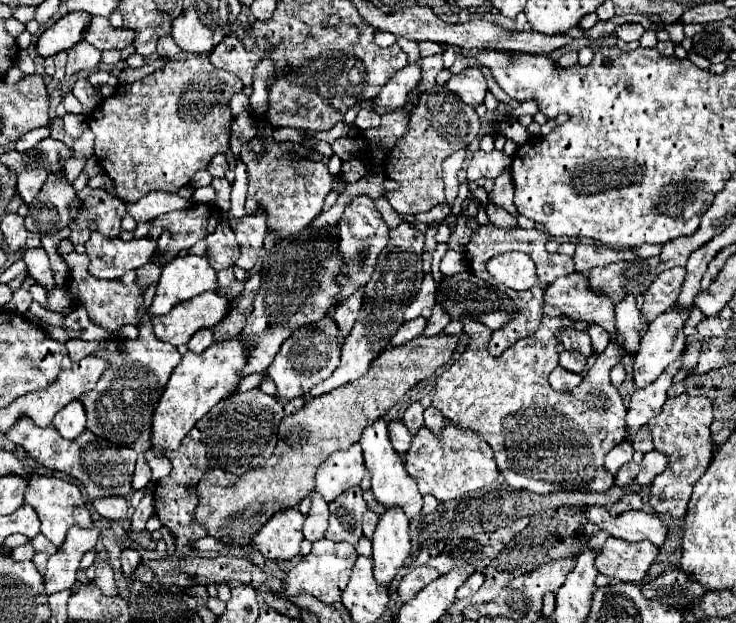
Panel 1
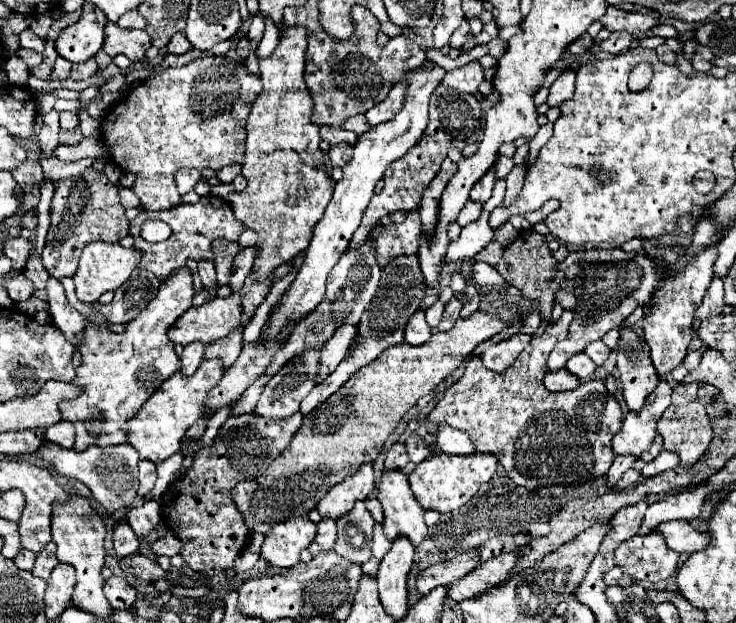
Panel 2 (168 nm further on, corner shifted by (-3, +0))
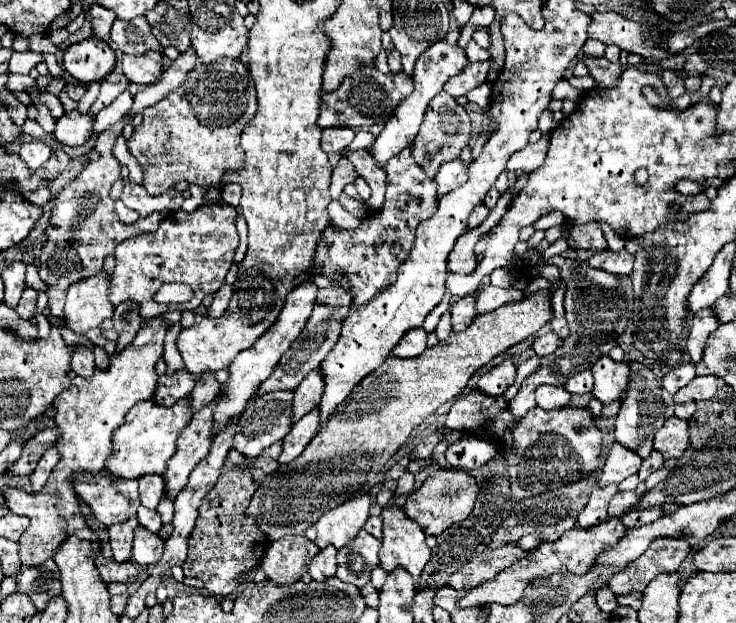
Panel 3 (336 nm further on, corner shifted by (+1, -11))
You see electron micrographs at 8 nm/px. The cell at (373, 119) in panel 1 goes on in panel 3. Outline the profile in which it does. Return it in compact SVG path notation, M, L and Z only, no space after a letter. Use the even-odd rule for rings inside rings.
M323 129L321 149L325 153L341 153L351 141L355 133L351 129Z

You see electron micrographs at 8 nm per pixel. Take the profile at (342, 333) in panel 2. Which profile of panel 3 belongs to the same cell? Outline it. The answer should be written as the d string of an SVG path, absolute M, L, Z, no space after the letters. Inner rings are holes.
M313 369L295 389L293 423L307 415L317 405L317 399L321 399L321 375L317 375L317 369Z

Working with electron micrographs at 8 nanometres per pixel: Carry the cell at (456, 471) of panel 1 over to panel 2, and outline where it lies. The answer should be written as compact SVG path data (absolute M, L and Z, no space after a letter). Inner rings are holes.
M475 452L469 456L433 454L415 466L415 470L409 474L409 484L417 502L425 510L451 512L469 502L469 498L479 490L479 486L493 478L495 470L497 470L497 458L493 454L483 454L483 452Z

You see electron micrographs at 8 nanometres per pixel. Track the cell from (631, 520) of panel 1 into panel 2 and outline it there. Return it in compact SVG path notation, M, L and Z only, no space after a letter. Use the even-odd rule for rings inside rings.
M673 520L673 522L663 522L655 528L657 532L663 534L667 546L679 554L691 554L695 550L705 548L709 542L709 536L703 532L697 532L693 526L689 526L685 520Z

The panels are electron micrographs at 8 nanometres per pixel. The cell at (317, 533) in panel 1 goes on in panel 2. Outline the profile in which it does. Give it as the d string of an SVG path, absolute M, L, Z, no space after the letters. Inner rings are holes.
M323 518L323 520L317 524L317 536L315 536L313 544L309 546L309 552L315 556L315 554L321 552L321 550L333 550L335 538L337 538L335 520L331 520L331 518Z

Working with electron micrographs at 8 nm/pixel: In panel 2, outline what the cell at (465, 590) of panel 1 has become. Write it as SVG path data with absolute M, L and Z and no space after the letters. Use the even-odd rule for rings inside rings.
M513 550L513 552L501 554L501 556L485 562L483 566L469 572L463 580L453 582L449 586L449 590L447 590L449 598L461 602L461 600L473 598L475 594L479 594L479 592L483 592L487 588L499 586L501 582L505 582L509 578L509 572L515 566L517 558L519 558L519 550Z

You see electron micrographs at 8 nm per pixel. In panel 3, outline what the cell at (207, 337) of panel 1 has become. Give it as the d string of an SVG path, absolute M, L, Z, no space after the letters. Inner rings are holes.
M181 369L175 375L161 375L157 383L157 391L153 395L153 403L161 405L173 405L179 399L185 399L193 389L193 377L189 371Z

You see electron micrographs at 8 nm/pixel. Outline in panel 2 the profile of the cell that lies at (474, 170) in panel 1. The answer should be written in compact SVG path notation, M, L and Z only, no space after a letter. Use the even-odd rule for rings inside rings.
M491 166L491 168L487 170L487 174L473 186L471 198L477 200L477 202L487 202L487 200L491 198L493 186L495 186L495 166Z

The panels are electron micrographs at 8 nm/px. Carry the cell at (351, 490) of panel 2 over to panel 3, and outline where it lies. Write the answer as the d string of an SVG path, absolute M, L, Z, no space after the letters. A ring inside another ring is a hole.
M361 495L351 501L345 501L341 507L335 507L333 511L327 511L315 523L317 527L315 545L319 549L327 545L343 549L345 545L349 545L369 519L369 503L371 495Z

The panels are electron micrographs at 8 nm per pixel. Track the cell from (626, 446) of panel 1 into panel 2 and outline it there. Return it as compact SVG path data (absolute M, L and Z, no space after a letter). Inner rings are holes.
M617 456L617 458L613 460L613 464L611 464L607 476L605 476L607 486L615 486L617 480L623 476L623 472L629 470L629 468L635 464L635 460L637 460L635 456Z

